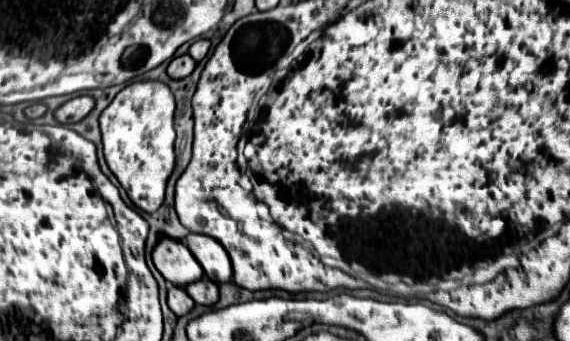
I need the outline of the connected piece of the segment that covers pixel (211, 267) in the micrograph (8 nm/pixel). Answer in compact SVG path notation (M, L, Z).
M189 233L185 237L185 243L189 245L189 251L195 253L197 261L201 263L205 275L211 281L217 281L217 283L231 281L231 277L233 277L231 259L229 259L227 251L221 247L221 243L213 241L213 237L197 235L197 233Z

